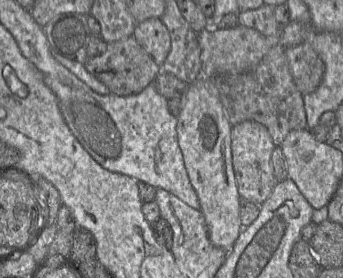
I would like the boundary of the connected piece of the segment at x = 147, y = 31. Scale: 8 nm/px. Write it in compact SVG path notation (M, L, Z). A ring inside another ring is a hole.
M149 18L136 23L134 39L160 67L171 50L171 37L160 18Z

